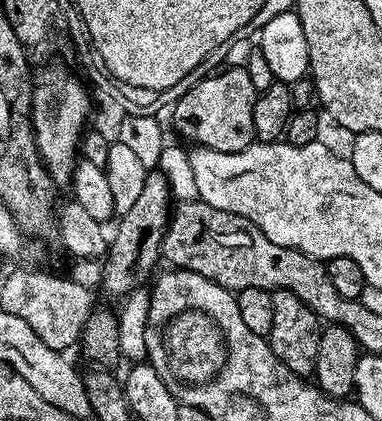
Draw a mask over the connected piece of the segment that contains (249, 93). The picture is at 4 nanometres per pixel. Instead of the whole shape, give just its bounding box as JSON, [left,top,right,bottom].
[175,66,257,154]

